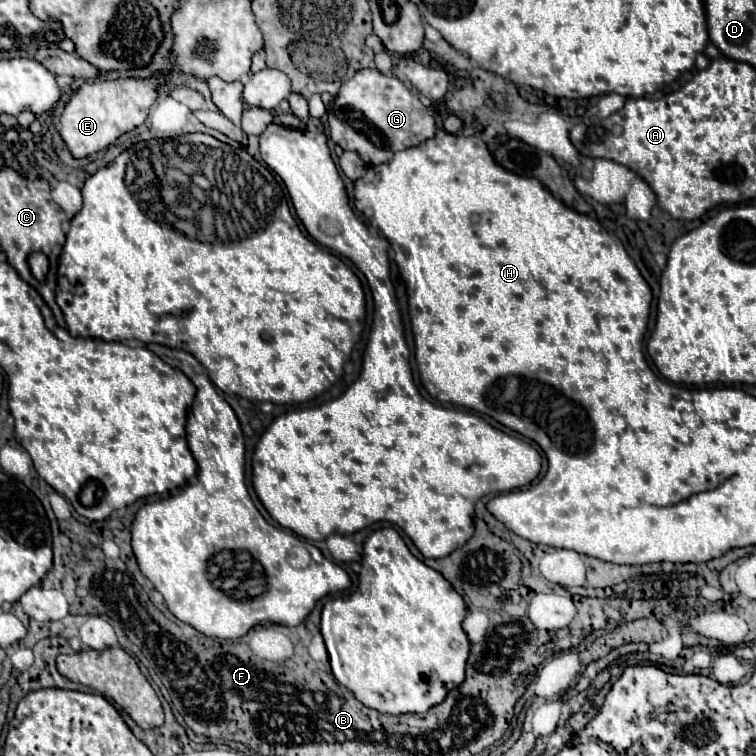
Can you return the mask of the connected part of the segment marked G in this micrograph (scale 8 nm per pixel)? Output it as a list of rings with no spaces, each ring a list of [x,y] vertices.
[[[377,68],[359,70],[349,82],[343,82],[337,98],[329,106],[329,126],[331,126],[331,140],[339,144],[343,150],[357,152],[367,166],[389,162],[395,152],[419,146],[421,142],[435,136],[435,120],[429,114],[429,110],[421,104],[419,94],[411,90],[405,82],[401,82],[397,76],[381,74]]]

